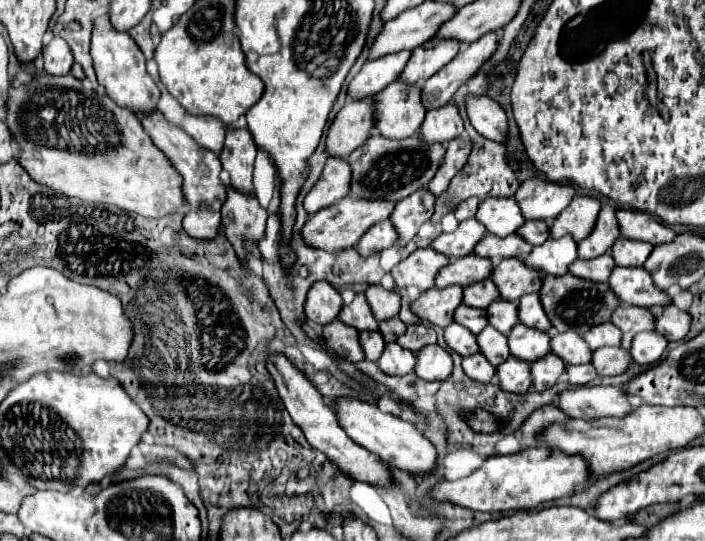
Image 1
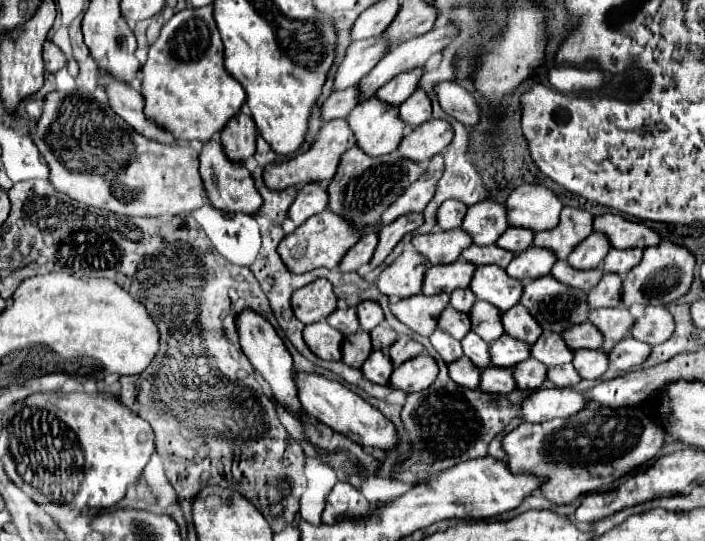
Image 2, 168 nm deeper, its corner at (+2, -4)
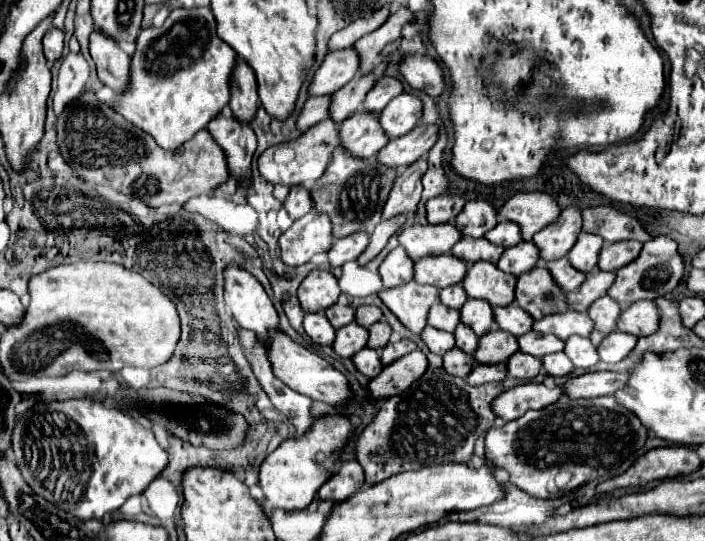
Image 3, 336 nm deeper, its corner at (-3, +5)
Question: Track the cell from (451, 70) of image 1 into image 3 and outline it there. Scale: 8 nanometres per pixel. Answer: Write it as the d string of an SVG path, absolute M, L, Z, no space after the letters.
M400 94L392 100L392 104L388 104L388 108L380 112L378 122L384 134L394 140L398 136L408 134L420 120L420 114L422 114L420 98L410 94Z

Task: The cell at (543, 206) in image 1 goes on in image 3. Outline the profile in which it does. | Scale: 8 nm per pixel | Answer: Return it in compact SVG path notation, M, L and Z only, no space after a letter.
M520 192L500 208L500 218L520 226L522 240L532 240L532 236L552 224L558 214L560 208L556 200L544 192Z

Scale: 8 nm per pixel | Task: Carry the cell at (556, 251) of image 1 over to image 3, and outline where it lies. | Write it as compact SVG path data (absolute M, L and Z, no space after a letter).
M518 242L516 246L506 248L506 252L502 252L500 260L496 262L496 266L502 272L520 276L522 272L528 272L536 266L538 262L538 248L532 242Z

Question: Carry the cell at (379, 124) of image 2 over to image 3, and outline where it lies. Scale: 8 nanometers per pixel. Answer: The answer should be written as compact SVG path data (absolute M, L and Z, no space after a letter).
M366 112L352 114L348 120L344 120L338 126L338 136L340 148L360 160L370 160L388 142L384 132L380 130L378 118Z

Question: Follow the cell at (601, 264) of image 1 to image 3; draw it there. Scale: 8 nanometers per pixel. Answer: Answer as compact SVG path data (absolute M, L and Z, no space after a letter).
M566 258L548 262L546 268L548 268L548 272L552 272L552 278L556 280L556 284L560 284L560 288L564 288L564 292L574 292L574 290L578 290L580 284L582 284L584 278L586 278L586 274L578 272L576 268L572 268Z

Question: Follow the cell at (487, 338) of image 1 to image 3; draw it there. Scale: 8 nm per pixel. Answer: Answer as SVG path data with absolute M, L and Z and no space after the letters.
M458 324L458 326L456 326L454 338L456 338L456 346L458 346L462 352L472 354L472 352L476 350L476 346L478 346L476 334L474 334L468 326L464 326L464 324Z

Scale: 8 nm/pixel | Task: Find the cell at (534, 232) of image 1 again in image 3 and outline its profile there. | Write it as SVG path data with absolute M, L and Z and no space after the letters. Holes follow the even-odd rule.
M500 222L500 224L496 224L492 230L488 230L484 234L484 238L490 240L492 244L500 244L504 248L508 248L512 244L518 244L522 240L520 228L516 224L512 224L512 222ZM504 240L510 240L510 242L504 242Z

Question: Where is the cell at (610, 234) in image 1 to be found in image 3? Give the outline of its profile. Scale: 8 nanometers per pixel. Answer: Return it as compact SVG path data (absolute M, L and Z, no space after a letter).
M582 232L580 240L576 240L574 248L568 252L570 264L584 274L592 272L598 264L598 254L600 254L602 244L604 244L604 240L600 240L600 236Z

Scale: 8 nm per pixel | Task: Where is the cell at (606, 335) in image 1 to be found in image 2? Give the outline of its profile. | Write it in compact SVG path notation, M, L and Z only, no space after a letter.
M585 321L583 325L575 325L575 327L567 329L565 341L573 351L577 351L577 349L601 349L603 335L599 333L599 329L595 329L595 325Z

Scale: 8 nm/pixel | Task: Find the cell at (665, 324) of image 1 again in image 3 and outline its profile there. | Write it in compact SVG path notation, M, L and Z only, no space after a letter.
M638 300L636 304L630 304L622 310L620 320L616 322L616 328L620 332L630 332L634 336L648 336L658 330L660 314L652 300Z

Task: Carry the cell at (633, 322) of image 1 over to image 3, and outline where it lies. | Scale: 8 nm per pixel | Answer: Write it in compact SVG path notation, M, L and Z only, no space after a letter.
M602 296L600 300L592 302L592 308L588 308L588 316L594 322L590 340L594 346L598 346L606 334L616 330L616 320L620 316L620 304L616 304L616 300L608 296Z

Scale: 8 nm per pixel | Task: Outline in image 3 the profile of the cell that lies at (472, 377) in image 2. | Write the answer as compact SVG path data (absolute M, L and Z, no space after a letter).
M460 348L448 350L448 352L442 356L442 360L444 360L442 368L444 368L448 374L460 376L460 378L468 376L470 370L472 370L472 364L474 364L474 358L468 356L468 354L464 354L464 352L460 352Z

